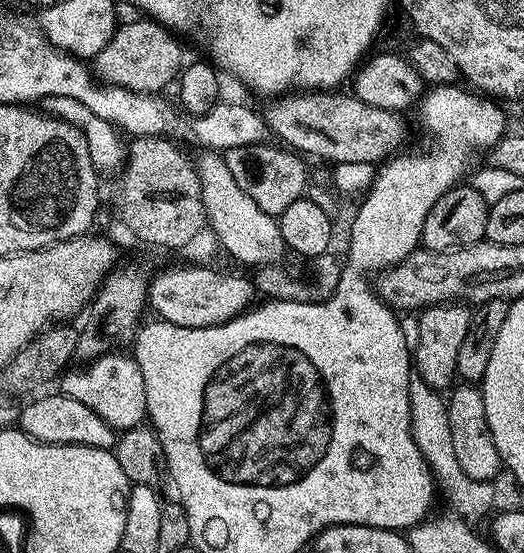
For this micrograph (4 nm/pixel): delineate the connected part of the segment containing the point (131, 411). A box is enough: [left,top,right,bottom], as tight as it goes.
[60,351,147,431]

